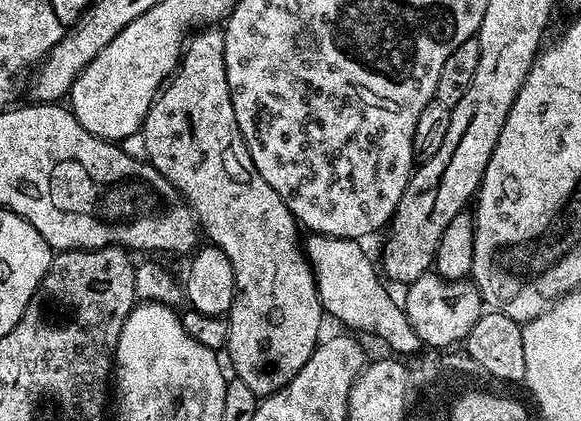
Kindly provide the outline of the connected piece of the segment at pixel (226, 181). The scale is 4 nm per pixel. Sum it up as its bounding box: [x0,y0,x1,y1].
[144,26,323,398]

